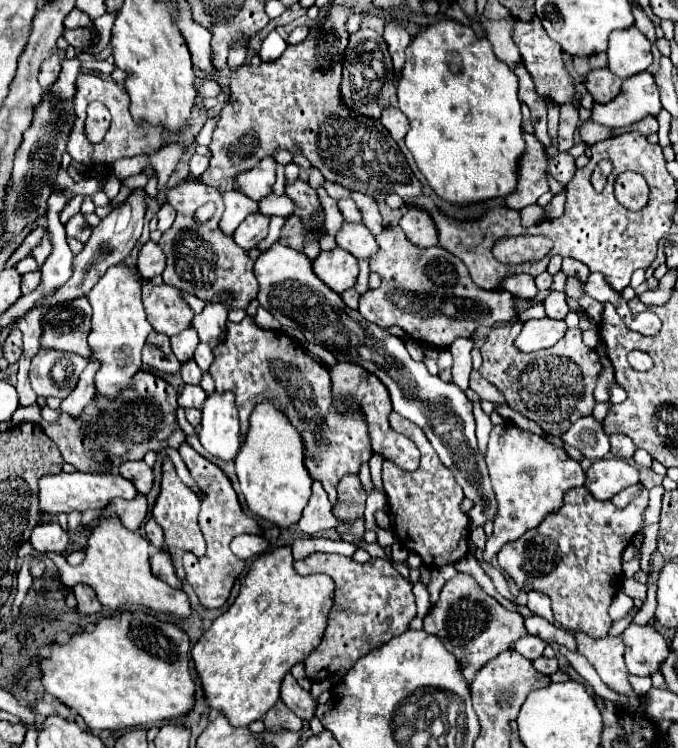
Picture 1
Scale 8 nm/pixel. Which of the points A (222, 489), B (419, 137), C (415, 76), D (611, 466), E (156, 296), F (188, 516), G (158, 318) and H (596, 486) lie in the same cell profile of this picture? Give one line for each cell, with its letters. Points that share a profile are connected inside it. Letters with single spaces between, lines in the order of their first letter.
A
B C
D H
E G
F

